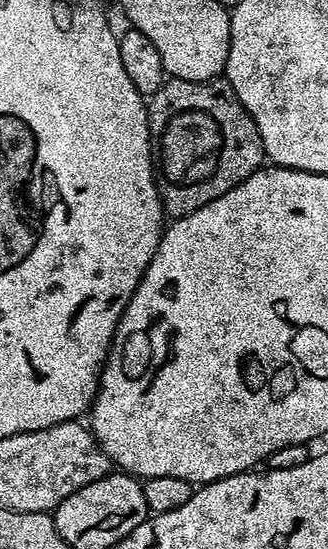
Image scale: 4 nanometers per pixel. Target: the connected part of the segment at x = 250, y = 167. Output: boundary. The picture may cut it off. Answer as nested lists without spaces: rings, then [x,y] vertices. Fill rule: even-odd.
[[[171,77],[164,80],[157,92],[150,94],[146,106],[155,184],[159,186],[159,198],[168,218],[184,217],[205,207],[205,203],[225,195],[225,191],[249,179],[249,175],[256,173],[264,164],[265,154],[257,123],[253,123],[249,111],[245,111],[233,87],[225,79],[186,81]]]

